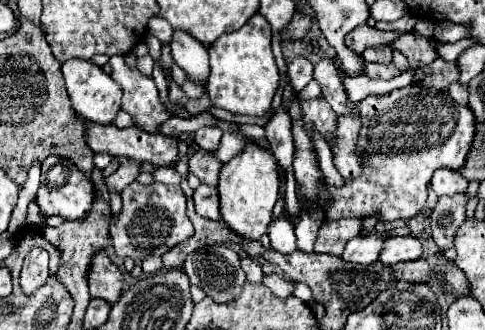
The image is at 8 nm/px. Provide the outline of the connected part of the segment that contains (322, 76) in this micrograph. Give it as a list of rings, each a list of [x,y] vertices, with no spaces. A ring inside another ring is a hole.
[[[321,59],[317,65],[315,65],[315,73],[313,77],[319,81],[321,89],[323,89],[323,97],[325,101],[333,107],[333,111],[337,115],[349,115],[353,113],[353,109],[357,105],[349,105],[347,101],[347,95],[341,87],[341,79],[333,67],[333,63],[329,63],[327,59]]]

